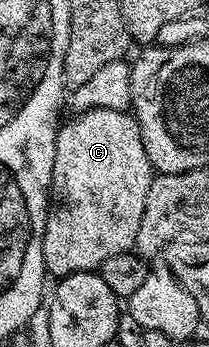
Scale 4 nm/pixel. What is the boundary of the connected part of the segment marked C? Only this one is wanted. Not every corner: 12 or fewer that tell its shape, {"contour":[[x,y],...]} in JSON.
{"contour":[[128,111],[57,129],[50,277],[134,251],[155,175]]}

